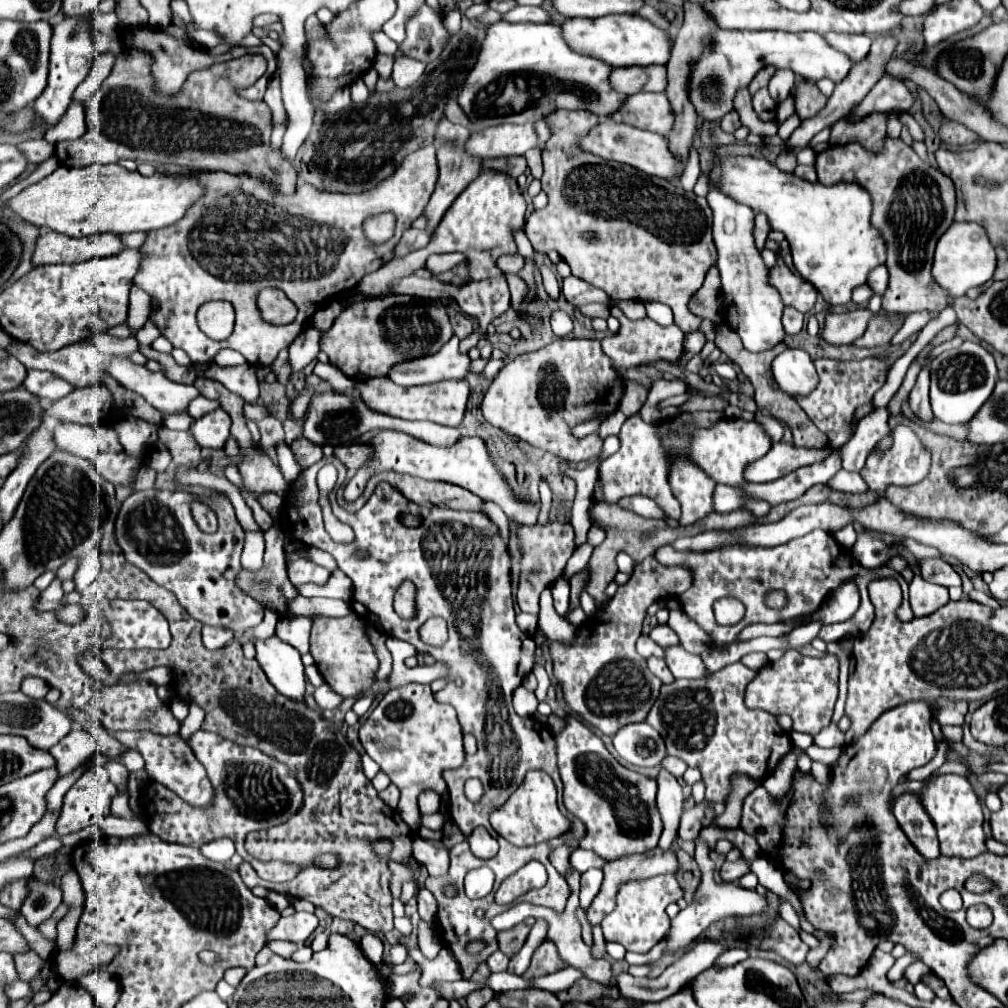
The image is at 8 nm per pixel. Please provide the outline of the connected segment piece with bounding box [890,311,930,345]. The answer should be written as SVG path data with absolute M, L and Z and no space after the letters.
M922 311L922 313L910 313L908 319L904 321L902 329L892 337L890 345L902 345L906 339L916 339L918 333L922 330L922 327L928 323L928 311Z

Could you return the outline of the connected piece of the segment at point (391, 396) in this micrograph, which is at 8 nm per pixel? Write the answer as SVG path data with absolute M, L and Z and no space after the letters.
M372 377L362 381L356 381L356 389L360 391L362 401L376 413L384 413L390 417L400 417L400 419L410 419L410 421L432 421L438 425L448 425L448 427L458 427L466 401L470 395L468 383L462 381L440 381L434 385L418 385L418 387L400 387L394 385L388 377Z

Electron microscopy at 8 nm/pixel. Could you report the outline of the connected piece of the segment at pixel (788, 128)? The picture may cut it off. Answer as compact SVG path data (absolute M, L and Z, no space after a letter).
M788 117L784 123L780 123L780 127L778 127L778 137L782 137L782 141L786 141L798 125L800 125L800 117Z

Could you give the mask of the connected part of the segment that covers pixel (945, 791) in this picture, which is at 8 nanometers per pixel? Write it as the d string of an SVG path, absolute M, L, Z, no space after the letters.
M942 775L934 777L928 787L922 789L922 803L924 809L930 813L940 839L940 851L946 857L976 857L978 853L986 851L984 845L984 815L982 805L972 790L972 785L964 777L958 775Z

